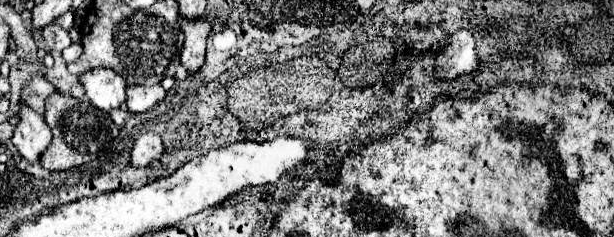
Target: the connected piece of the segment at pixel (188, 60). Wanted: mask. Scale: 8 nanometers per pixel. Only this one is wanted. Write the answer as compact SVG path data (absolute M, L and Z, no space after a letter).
M206 17L196 19L196 21L186 21L180 19L180 27L186 35L184 49L180 51L182 65L186 67L188 73L196 73L204 65L204 53L206 53L206 37L210 33L210 23Z

